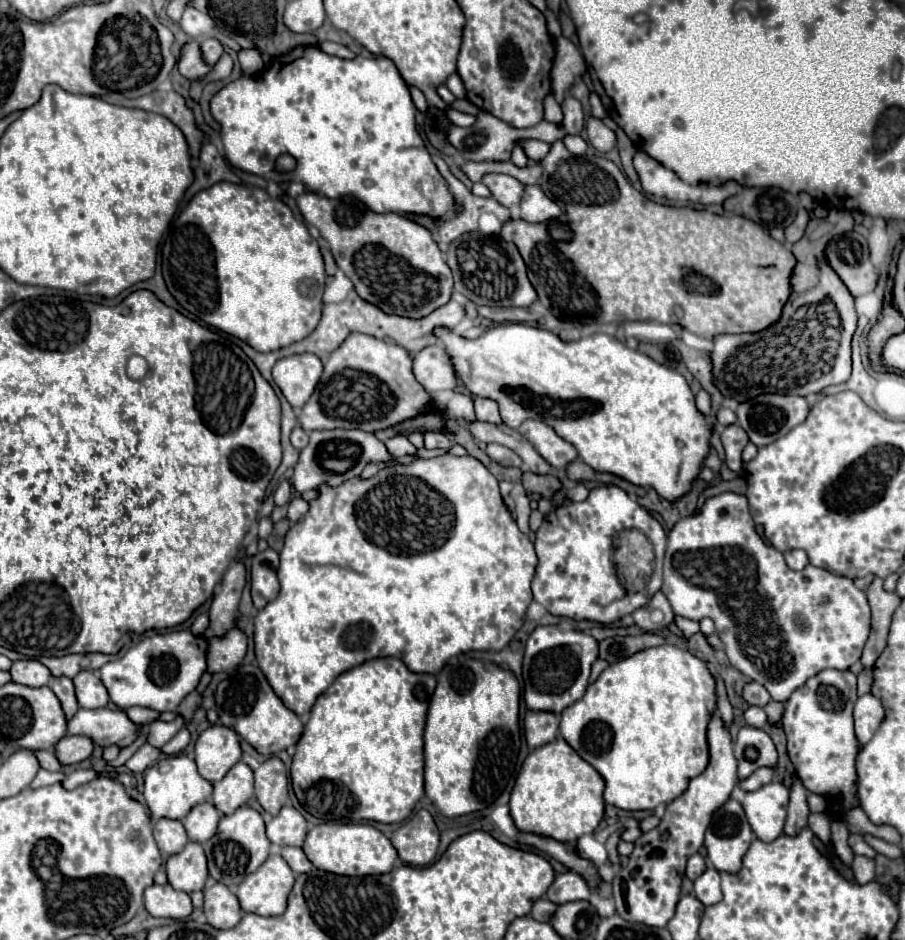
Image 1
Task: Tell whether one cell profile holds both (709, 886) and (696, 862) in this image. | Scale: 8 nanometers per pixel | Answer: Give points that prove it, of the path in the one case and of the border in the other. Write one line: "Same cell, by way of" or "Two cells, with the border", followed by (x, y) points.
Two cells, with the border (692, 883), (697, 878), (699, 878), (699, 876), (701, 876), (701, 874), (703, 874), (705, 870), (708, 870), (709, 864)

